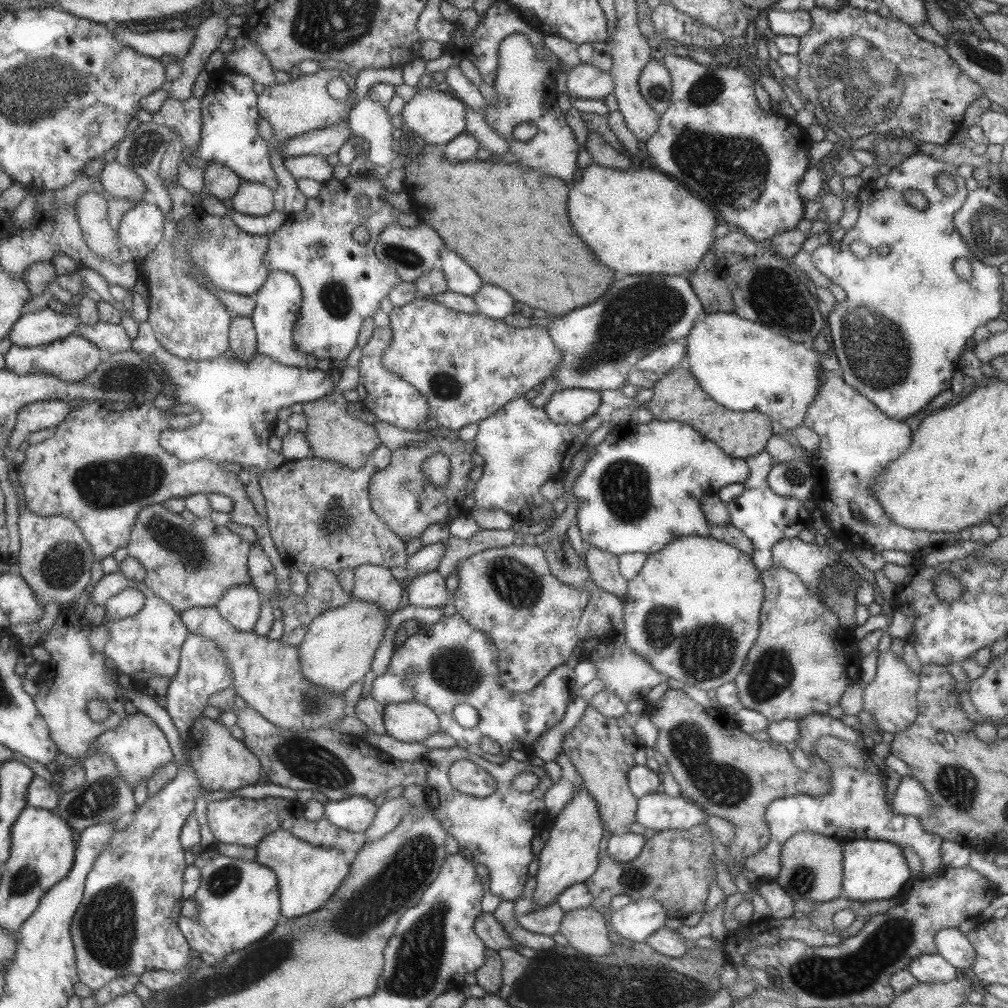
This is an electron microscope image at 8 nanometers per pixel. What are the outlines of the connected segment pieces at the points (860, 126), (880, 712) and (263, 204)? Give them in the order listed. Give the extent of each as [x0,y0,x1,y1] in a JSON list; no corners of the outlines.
[[789,4,983,143],[862,648,920,733],[231,179,274,216]]

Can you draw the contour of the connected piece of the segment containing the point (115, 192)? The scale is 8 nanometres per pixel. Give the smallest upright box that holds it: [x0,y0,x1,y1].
[99,160,146,202]

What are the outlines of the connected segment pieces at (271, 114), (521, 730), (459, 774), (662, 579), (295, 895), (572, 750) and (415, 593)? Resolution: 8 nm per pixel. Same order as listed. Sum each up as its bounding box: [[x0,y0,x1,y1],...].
[[256,70,357,146],[370,613,574,764],[447,759,496,798],[622,536,763,692],[254,829,349,919],[562,704,640,834],[407,570,451,607]]

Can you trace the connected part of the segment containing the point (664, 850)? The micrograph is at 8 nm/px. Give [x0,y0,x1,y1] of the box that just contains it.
[582,823,716,920]

